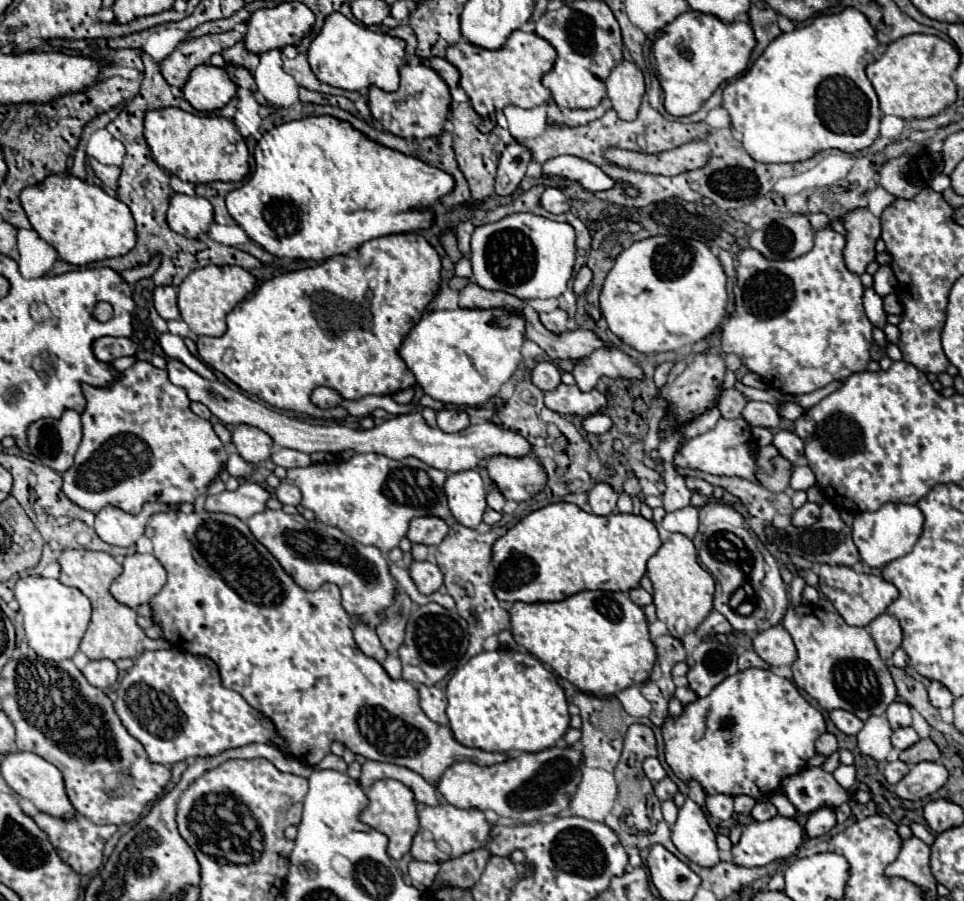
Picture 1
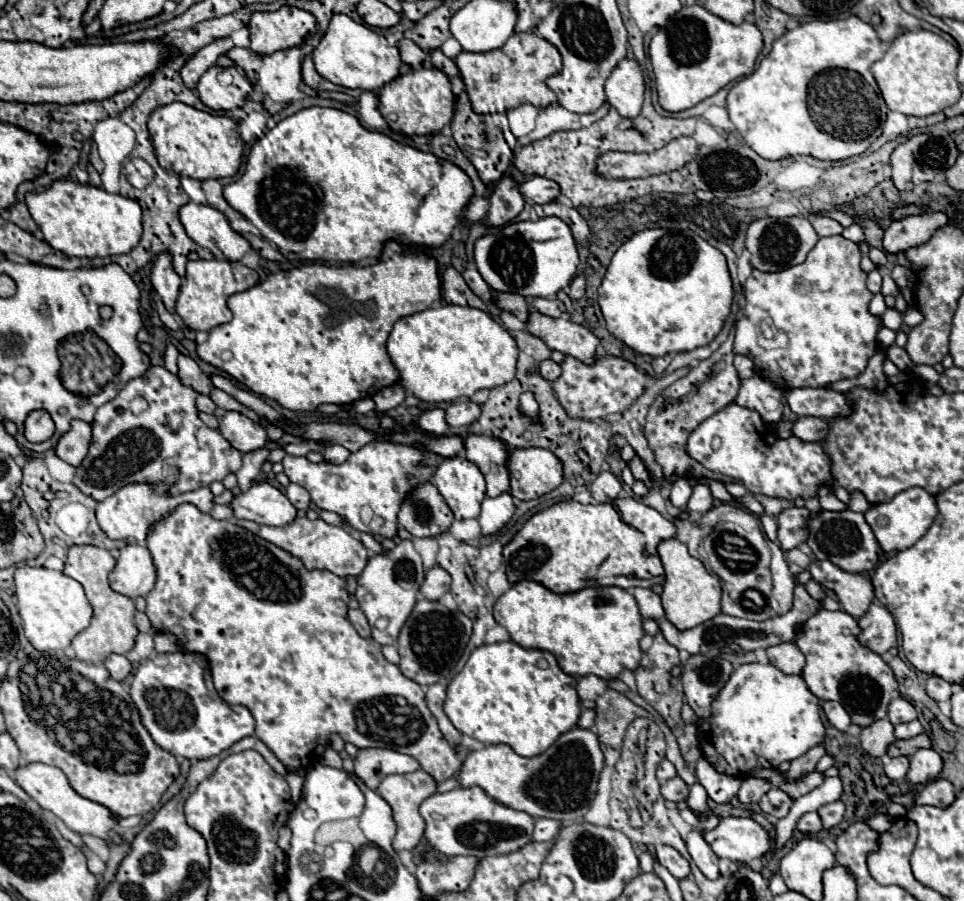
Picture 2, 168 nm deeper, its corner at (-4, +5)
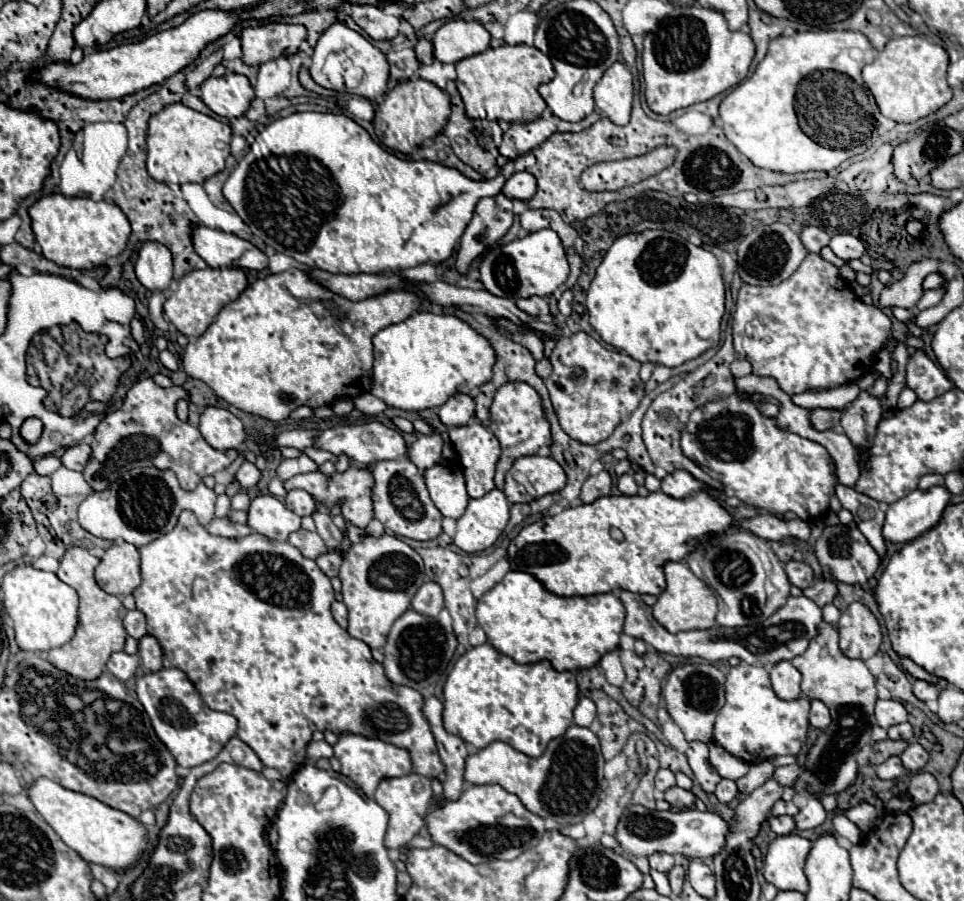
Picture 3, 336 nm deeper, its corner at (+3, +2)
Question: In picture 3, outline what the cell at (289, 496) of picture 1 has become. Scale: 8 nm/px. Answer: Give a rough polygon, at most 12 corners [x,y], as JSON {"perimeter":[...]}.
{"perimeter":[[301,489],[289,491],[285,505],[299,517],[315,513],[315,499]]}

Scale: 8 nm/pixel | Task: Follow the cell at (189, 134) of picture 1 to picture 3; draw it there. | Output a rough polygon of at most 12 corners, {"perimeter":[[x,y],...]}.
{"perimeter":[[183,103],[151,115],[147,171],[203,183],[225,169],[229,125]]}

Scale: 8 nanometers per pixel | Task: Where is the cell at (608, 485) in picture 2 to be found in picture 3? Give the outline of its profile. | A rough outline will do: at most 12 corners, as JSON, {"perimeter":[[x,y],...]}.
{"perimeter":[[607,471],[587,477],[581,501],[593,503],[611,493]]}

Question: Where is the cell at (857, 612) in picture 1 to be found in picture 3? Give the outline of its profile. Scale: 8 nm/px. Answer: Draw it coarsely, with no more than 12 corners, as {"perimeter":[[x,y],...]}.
{"perimeter":[[789,561],[785,573],[793,585],[807,589],[813,569],[807,563]]}

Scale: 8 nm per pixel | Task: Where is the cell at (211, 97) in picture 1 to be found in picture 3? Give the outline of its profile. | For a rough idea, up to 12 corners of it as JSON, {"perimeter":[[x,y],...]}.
{"perimeter":[[245,75],[201,83],[201,101],[221,117],[245,115],[255,93]]}

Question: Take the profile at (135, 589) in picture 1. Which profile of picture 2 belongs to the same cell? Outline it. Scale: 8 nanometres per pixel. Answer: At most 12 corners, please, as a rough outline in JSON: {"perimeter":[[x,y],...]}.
{"perimeter":[[146,546],[120,550],[110,588],[146,596],[156,568]]}

